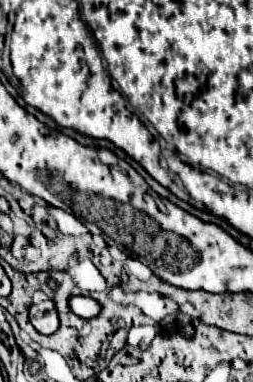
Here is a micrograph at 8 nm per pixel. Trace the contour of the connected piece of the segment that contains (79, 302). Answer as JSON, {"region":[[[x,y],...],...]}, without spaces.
{"region":[[[84,295],[72,297],[70,307],[72,307],[72,311],[76,315],[80,315],[84,319],[92,319],[92,317],[96,317],[100,313],[100,305],[92,297],[84,297]]]}

